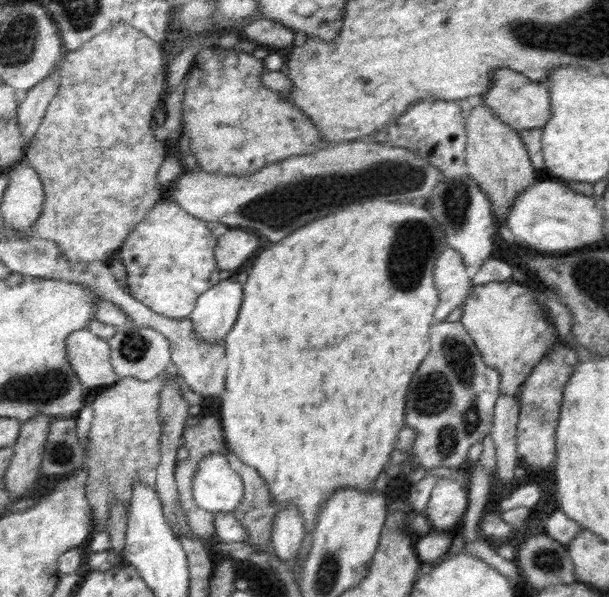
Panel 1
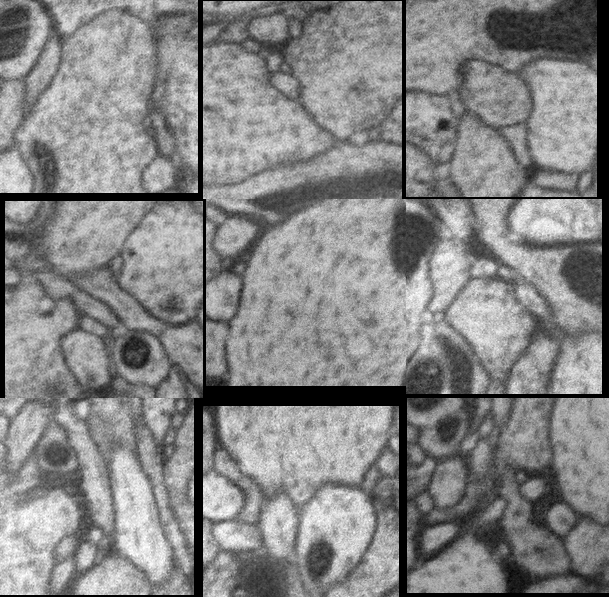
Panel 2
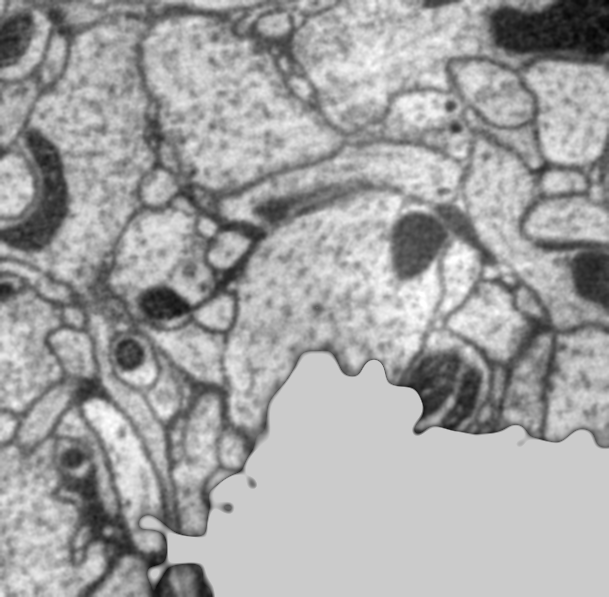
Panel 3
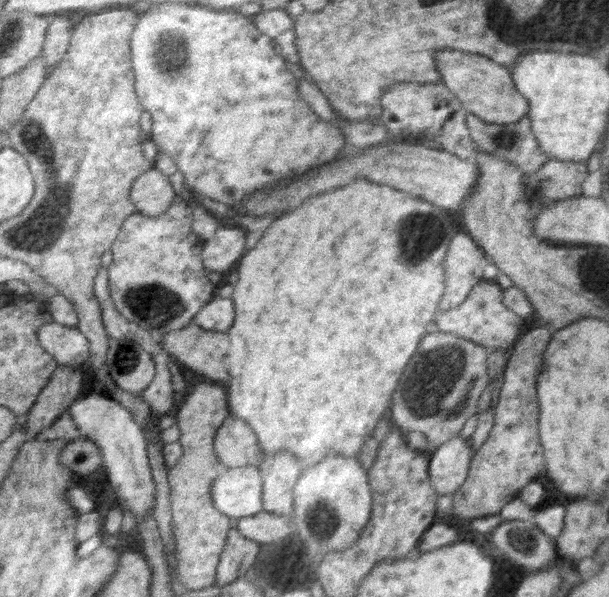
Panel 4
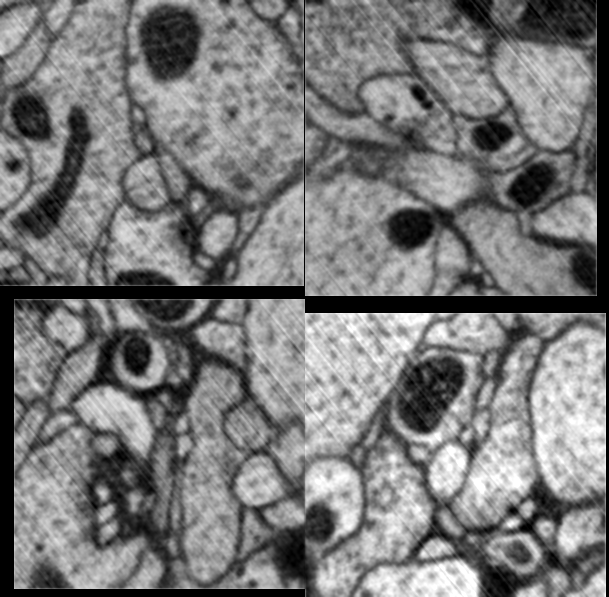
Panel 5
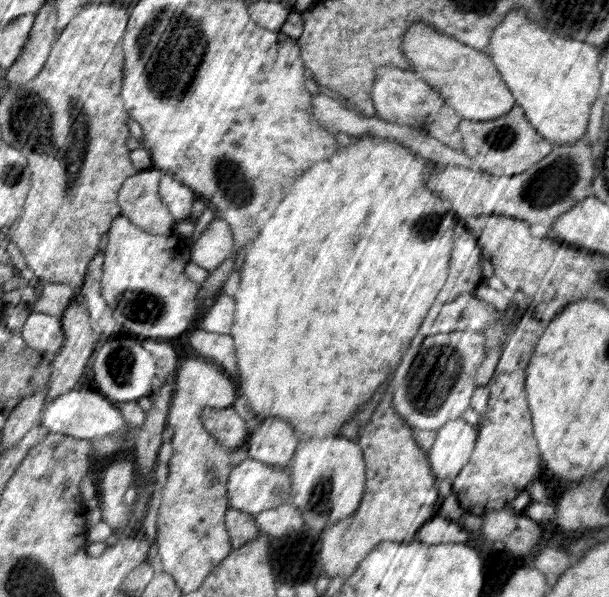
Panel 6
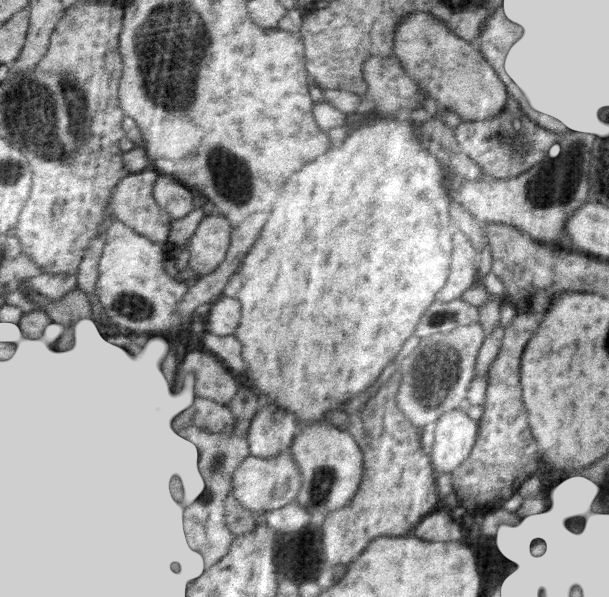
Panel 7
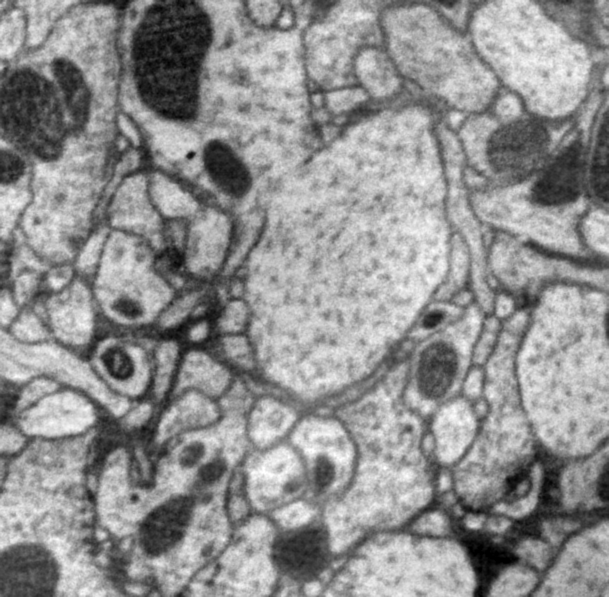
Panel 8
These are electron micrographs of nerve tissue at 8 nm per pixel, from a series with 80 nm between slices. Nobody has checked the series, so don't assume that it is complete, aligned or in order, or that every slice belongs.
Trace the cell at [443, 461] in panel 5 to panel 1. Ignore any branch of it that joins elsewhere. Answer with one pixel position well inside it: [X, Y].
[449, 501]

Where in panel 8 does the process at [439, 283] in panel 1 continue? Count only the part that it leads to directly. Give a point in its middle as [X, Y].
[458, 280]

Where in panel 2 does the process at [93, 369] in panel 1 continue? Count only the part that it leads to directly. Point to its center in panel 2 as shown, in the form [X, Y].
[91, 363]

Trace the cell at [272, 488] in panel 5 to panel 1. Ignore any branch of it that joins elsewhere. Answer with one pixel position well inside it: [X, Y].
[217, 487]

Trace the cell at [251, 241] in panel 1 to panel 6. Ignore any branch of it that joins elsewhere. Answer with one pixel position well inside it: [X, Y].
[208, 252]

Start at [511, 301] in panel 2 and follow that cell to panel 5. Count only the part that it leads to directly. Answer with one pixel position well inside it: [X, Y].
[475, 330]

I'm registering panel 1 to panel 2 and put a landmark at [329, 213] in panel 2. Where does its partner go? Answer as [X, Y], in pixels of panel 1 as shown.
[326, 226]

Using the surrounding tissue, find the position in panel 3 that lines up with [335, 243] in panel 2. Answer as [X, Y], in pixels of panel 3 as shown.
[332, 256]

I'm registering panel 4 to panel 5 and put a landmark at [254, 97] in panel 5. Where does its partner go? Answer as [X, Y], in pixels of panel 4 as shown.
[255, 110]

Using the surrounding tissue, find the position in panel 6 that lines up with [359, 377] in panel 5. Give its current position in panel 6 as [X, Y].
[362, 363]

